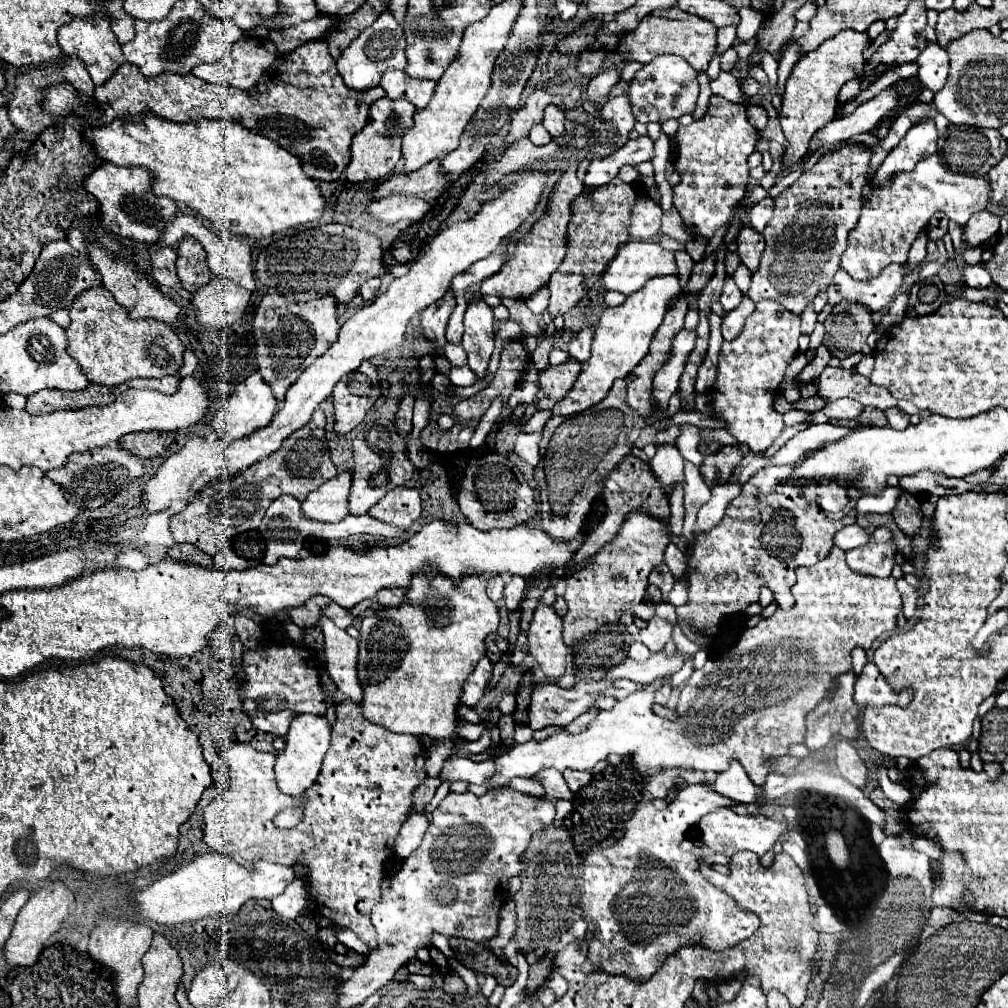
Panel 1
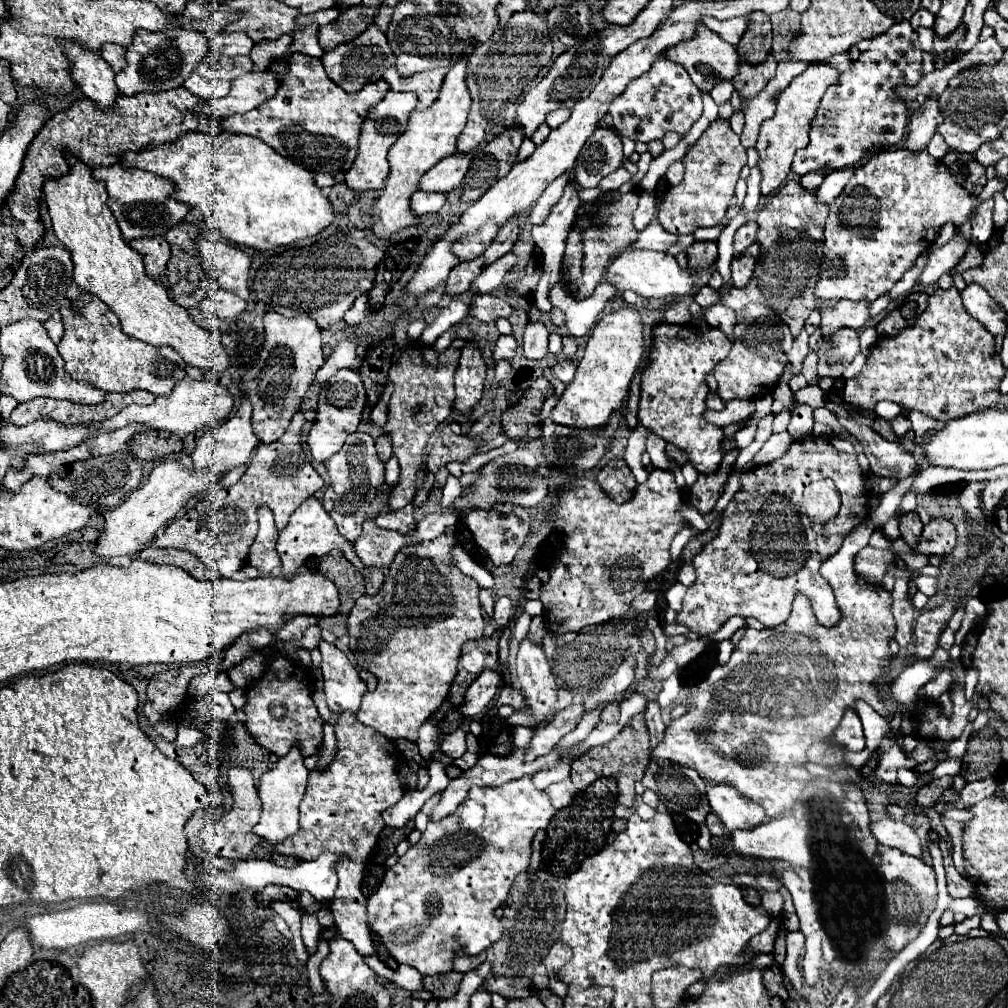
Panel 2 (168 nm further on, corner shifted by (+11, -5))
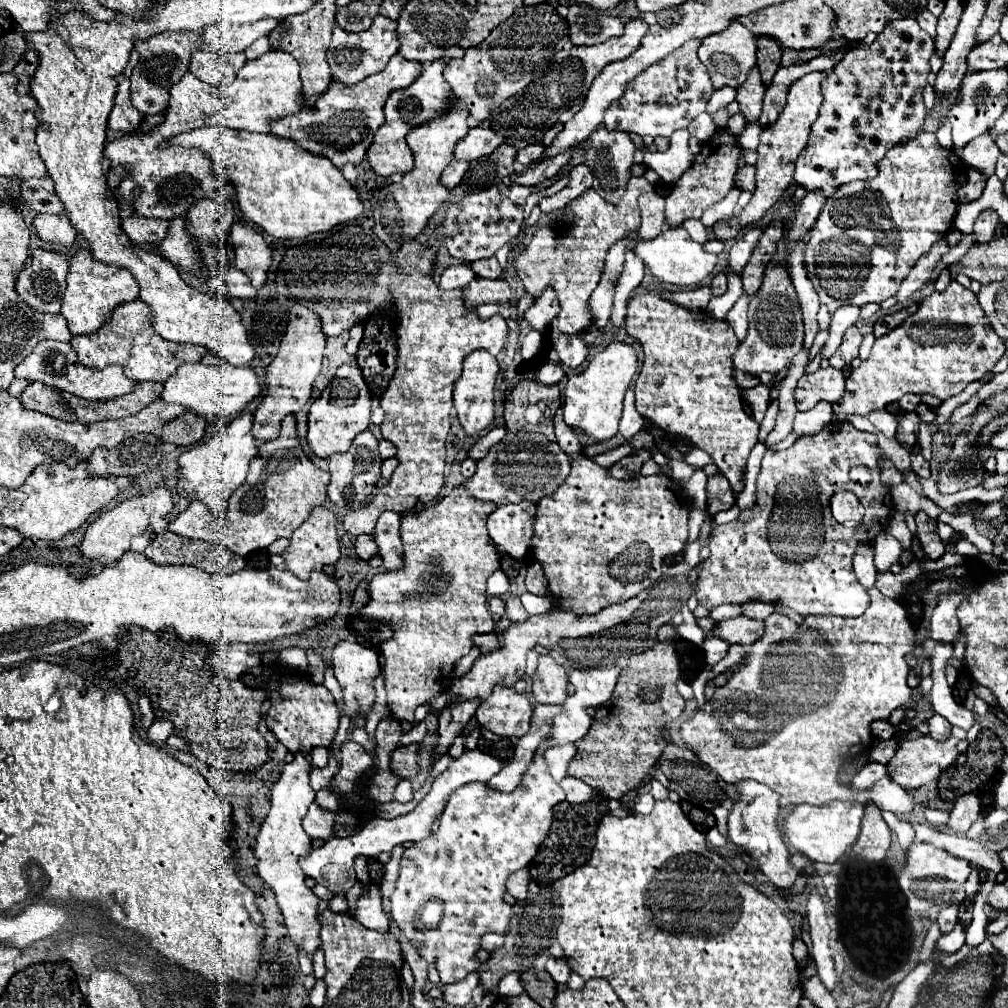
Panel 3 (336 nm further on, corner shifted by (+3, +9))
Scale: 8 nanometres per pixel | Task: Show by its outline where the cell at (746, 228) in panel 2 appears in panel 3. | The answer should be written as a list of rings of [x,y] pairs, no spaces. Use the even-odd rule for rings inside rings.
[[[749,228],[741,238],[737,238],[737,242],[733,242],[733,246],[729,250],[729,268],[731,268],[731,272],[735,272],[735,274],[743,272],[743,268],[749,262],[751,252],[757,246],[761,234],[763,234],[761,228]]]

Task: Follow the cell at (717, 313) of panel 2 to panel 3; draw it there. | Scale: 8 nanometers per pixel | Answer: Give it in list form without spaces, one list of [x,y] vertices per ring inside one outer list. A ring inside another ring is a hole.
[[[741,296],[737,300],[737,304],[727,314],[727,322],[731,324],[731,328],[735,330],[735,334],[737,334],[739,340],[743,340],[747,336],[747,324],[749,324],[749,320],[747,320],[747,308],[749,308],[749,296]]]

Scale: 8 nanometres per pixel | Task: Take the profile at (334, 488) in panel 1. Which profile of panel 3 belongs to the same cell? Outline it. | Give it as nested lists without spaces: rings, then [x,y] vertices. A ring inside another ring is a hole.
[[[319,506],[313,514],[293,532],[291,544],[283,552],[285,568],[293,572],[301,580],[309,580],[313,570],[321,570],[327,564],[335,564],[339,560],[339,538],[337,538],[337,518],[331,510]]]

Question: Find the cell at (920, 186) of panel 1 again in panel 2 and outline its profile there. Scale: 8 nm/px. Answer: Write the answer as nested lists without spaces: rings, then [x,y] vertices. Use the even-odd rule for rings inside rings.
[[[881,150],[875,154],[863,168],[859,168],[845,190],[831,202],[829,218],[825,222],[825,260],[821,266],[821,276],[815,286],[815,296],[819,300],[827,300],[835,304],[837,300],[861,300],[867,298],[873,302],[877,296],[889,292],[893,284],[913,266],[915,258],[929,250],[939,232],[939,228],[947,222],[955,226],[963,226],[971,214],[977,196],[961,188],[951,174],[941,166],[939,160],[927,154],[927,150],[911,154],[905,150]]]

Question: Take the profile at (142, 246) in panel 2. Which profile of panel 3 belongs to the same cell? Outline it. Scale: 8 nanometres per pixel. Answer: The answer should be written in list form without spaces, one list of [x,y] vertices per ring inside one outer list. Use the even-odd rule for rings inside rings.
[[[131,214],[127,218],[121,218],[121,228],[129,236],[133,244],[155,244],[167,234],[169,222],[159,218],[143,218],[139,214]]]

